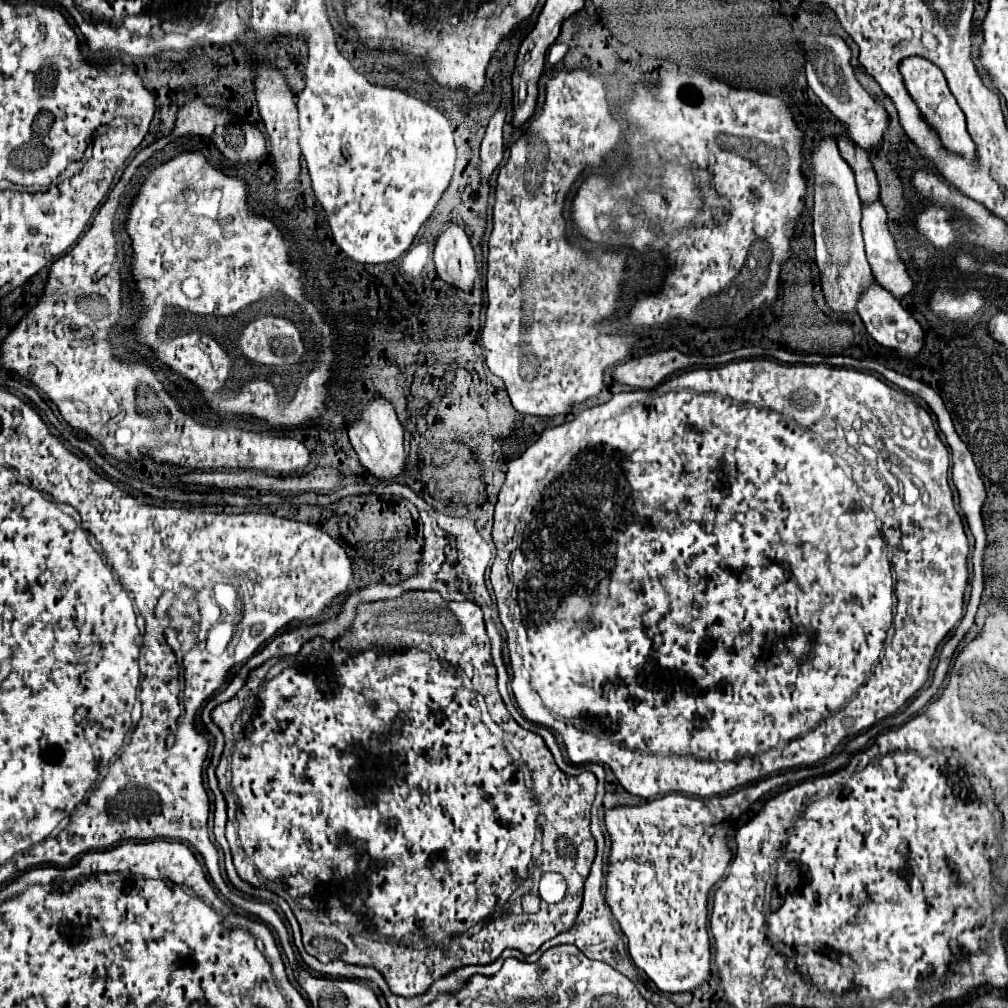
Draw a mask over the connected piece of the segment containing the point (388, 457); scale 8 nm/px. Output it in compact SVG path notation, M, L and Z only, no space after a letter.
M374 396L366 406L362 416L348 426L350 442L360 458L360 464L378 480L382 482L394 482L406 466L406 454L404 454L404 440L402 440L402 424L396 418L394 408L380 396Z

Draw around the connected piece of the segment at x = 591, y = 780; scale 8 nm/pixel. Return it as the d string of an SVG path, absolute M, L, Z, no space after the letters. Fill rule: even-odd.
M410 590L408 594L402 594L400 598L394 598L394 600L386 600L386 602L370 602L370 604L358 606L356 618L354 618L354 622L352 622L352 626L350 626L350 632L348 632L344 638L340 638L340 640L314 638L312 642L304 644L304 646L300 648L298 654L292 654L292 656L286 656L286 658L274 658L272 662L268 662L268 668L266 668L266 666L260 666L260 670L252 670L250 676L248 676L248 682L244 684L244 690L240 690L240 694L236 694L236 698L230 698L228 702L224 702L224 704L220 704L220 706L216 706L216 708L212 710L212 720L222 728L224 738L226 738L226 746L224 746L220 764L218 764L218 768L216 768L216 778L218 778L218 786L220 786L222 792L230 792L234 798L238 799L237 812L228 810L228 824L226 824L225 831L226 840L230 842L230 850L232 850L232 858L234 858L234 866L236 866L238 876L240 876L244 882L248 882L248 884L252 884L252 886L256 886L256 888L268 888L268 890L272 890L274 894L282 896L282 898L290 904L294 916L296 916L298 922L300 922L300 928L302 928L302 942L304 942L304 948L306 948L306 952L308 952L310 956L318 958L318 960L324 962L324 964L326 964L326 962L332 962L332 960L342 960L342 962L356 964L356 966L372 966L372 968L376 968L376 970L384 976L384 980L388 982L388 988L392 988L392 994L410 998L410 996L420 996L420 994L424 994L424 992L432 986L432 982L440 980L444 974L448 974L448 972L452 972L452 970L456 970L456 968L460 968L460 966L468 966L468 964L490 964L490 962L496 960L496 958L502 954L502 950L506 950L506 948L516 948L516 950L520 950L522 954L534 954L546 940L550 940L550 938L558 936L560 932L566 932L566 930L570 930L570 928L574 926L574 920L576 920L576 916L578 916L578 912L580 912L580 906L582 906L582 888L584 888L584 882L586 882L586 878L588 878L588 874L590 874L590 866L592 866L592 860L594 860L594 854L596 854L596 842L594 842L594 838L592 838L592 834L590 834L590 806L592 806L594 794L596 794L596 776L594 776L592 772L582 772L580 776L566 776L566 774L564 774L564 772L556 765L554 758L550 750L546 748L546 744L542 737L538 734L534 734L534 732L524 730L522 726L518 726L516 720L506 712L506 706L504 706L504 702L502 702L502 698L500 698L500 694L498 694L496 682L488 682L488 678L484 678L484 676L496 676L496 668L494 668L494 664L492 664L490 642L488 642L488 636L486 636L486 630L484 630L484 620L482 620L482 610L480 610L480 606L476 606L476 604L470 602L470 600L464 600L464 602L448 602L448 600L444 600L440 594L436 594L434 590L432 590L432 592ZM462 674L466 674L466 676L468 676L467 678L472 680L471 684L467 684L466 688L463 684ZM474 690L480 692L480 694L484 696L484 700L486 700L486 704L488 704L488 708L490 708L490 714L495 720L495 723L498 726L496 728L498 729L491 732L488 726L482 722L480 706L478 706L476 700L477 693L475 693ZM248 694L256 694L256 696L248 702ZM234 720L242 722L242 730L236 732L236 734L233 732L234 738L232 738L232 724L234 724ZM228 762L230 762L230 770L228 773L230 786L228 786L228 778L224 776L226 770L228 770ZM524 764L527 768L530 768L532 788L526 786L526 782L524 782L524 772L521 770ZM534 848L543 848L540 857L547 859L547 872L553 871L562 874L562 876L566 878L566 882L568 882L568 892L566 892L564 900L560 900L558 904L546 904L546 902L540 902L540 910L538 910L538 912L534 912L534 914L524 914L522 908L520 908L520 902L518 902L516 898L510 902L510 898L512 898L512 894L518 890L520 882L528 878L528 866L533 859Z

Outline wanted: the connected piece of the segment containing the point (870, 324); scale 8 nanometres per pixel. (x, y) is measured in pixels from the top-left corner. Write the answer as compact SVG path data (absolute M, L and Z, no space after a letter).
M872 284L860 298L858 302L858 314L868 330L868 334L884 348L892 348L898 354L902 354L908 360L916 360L918 354L924 348L924 332L920 328L920 324L912 318L912 314L908 310L902 308L902 304L888 294L880 284Z

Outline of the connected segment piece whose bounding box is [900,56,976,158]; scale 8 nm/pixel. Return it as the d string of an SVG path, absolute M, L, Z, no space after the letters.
M910 56L910 58L904 58L902 64L900 64L900 72L904 76L904 84L910 92L910 96L914 98L914 102L918 104L918 108L922 110L922 116L926 118L926 122L930 126L934 126L940 134L940 140L944 144L944 148L956 152L956 154L962 154L962 156L976 156L976 148L974 148L974 142L966 130L966 118L964 118L964 112L960 110L956 98L952 96L950 88L948 88L948 82L942 74L942 70L928 62L926 58L920 58L920 56Z

